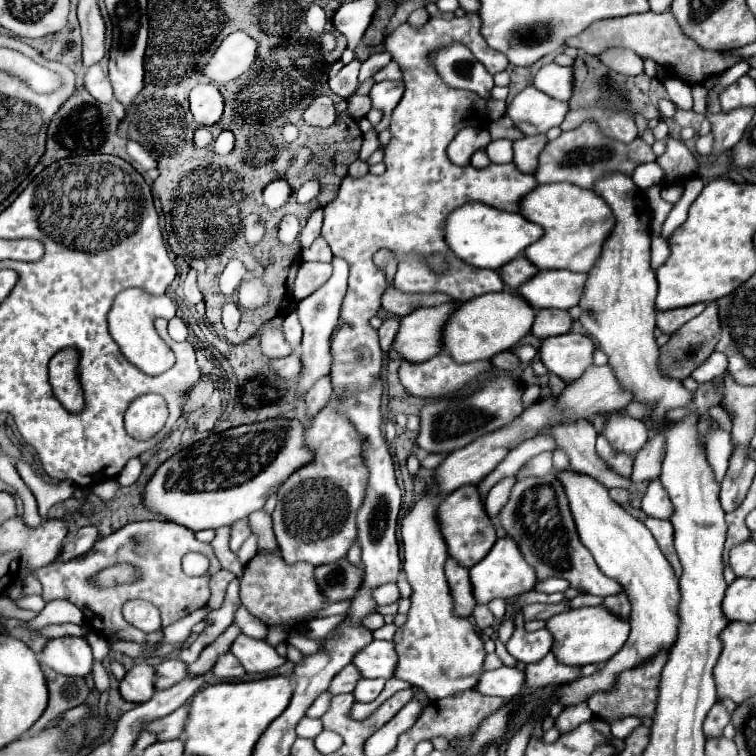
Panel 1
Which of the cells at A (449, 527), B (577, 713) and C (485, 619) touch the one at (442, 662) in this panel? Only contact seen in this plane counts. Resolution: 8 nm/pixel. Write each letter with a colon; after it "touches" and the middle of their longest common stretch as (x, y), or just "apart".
A: touches (439, 530)
B: apart
C: touches (475, 626)

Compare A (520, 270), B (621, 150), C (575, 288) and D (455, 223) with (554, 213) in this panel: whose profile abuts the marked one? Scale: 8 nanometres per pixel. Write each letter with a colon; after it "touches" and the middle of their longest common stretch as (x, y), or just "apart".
A: touches (530, 261)
B: touches (566, 182)
C: touches (563, 269)
D: touches (531, 222)

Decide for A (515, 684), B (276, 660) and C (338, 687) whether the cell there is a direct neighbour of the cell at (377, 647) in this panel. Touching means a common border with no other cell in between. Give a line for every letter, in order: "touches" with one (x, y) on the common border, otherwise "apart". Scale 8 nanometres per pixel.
A: apart
B: apart
C: touches (356, 669)

